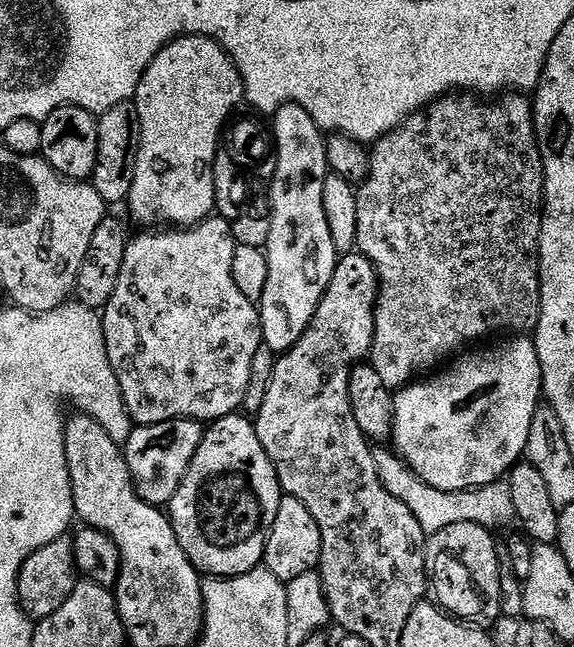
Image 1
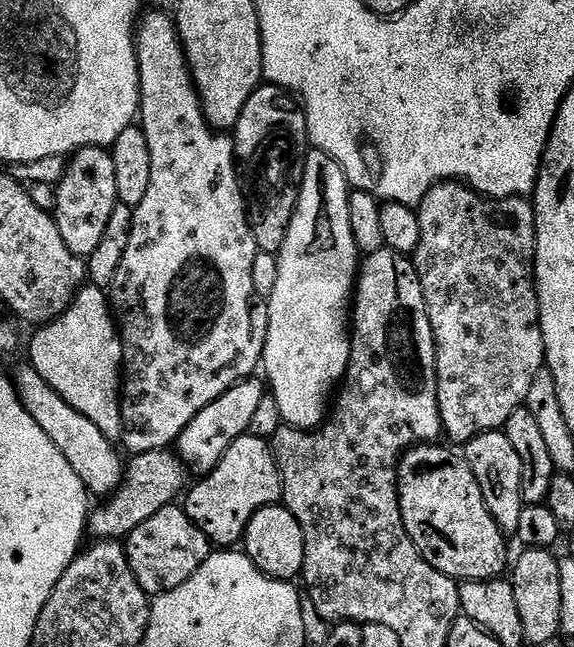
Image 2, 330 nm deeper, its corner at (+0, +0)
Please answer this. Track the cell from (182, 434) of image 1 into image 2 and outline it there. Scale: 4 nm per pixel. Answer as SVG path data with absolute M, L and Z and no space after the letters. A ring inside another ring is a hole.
M256 379L239 380L233 388L223 392L214 402L210 402L210 406L206 406L206 410L202 410L197 414L190 422L190 426L186 426L186 430L180 435L178 444L179 447L182 446L182 450L180 449L181 455L187 467L193 473L207 474L211 472L218 461L224 457L224 451L238 437L245 435L251 429L254 422L254 414L266 394L265 381L263 380L262 382Z

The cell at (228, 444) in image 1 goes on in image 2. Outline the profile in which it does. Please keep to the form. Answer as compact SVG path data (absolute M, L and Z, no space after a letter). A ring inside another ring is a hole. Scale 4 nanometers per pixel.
M245 434L238 437L224 451L216 467L197 480L200 481L197 484L195 481L187 493L186 511L216 546L239 545L250 518L267 504L277 503L282 496L282 468L273 445L262 436Z

